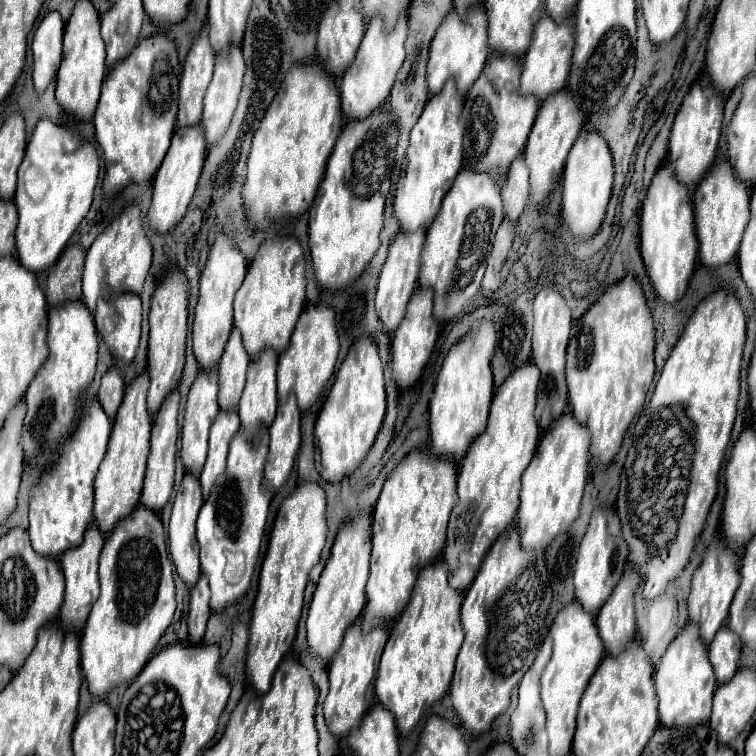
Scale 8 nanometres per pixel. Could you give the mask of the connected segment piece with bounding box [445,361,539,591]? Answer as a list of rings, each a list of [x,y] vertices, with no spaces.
[[[529,361],[515,369],[495,391],[487,429],[471,443],[461,461],[457,477],[459,501],[451,511],[445,545],[445,561],[453,575],[451,587],[459,591],[467,591],[471,587],[487,549],[517,515],[521,475],[527,469],[539,441],[539,425],[535,417],[537,385],[539,369],[535,363]]]

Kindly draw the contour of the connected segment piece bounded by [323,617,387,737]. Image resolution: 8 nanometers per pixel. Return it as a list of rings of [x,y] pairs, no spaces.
[[[361,617],[355,619],[343,637],[343,643],[339,651],[335,653],[333,661],[329,663],[329,693],[323,703],[323,713],[325,713],[325,723],[329,731],[335,737],[345,737],[351,729],[355,729],[365,715],[365,693],[369,683],[375,677],[377,661],[383,653],[383,647],[387,643],[387,625],[377,625],[369,633],[363,633],[361,627]]]

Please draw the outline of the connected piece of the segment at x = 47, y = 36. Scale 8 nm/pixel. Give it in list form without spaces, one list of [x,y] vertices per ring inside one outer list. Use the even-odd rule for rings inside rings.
[[[51,11],[43,17],[33,35],[33,85],[37,93],[43,93],[45,87],[55,79],[61,63],[61,39],[63,39],[61,15]]]

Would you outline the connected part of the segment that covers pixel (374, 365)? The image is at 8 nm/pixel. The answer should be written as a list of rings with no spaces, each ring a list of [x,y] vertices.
[[[361,335],[343,359],[333,387],[321,407],[315,423],[315,465],[329,483],[339,483],[343,477],[351,475],[363,457],[369,453],[377,431],[385,417],[385,379],[383,361],[379,349],[371,337]]]

